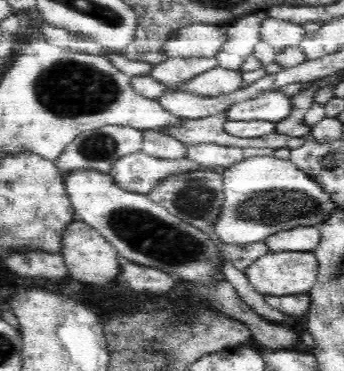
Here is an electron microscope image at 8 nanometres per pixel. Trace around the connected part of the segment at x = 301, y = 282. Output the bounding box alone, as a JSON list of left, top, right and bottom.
[244,252,318,296]

